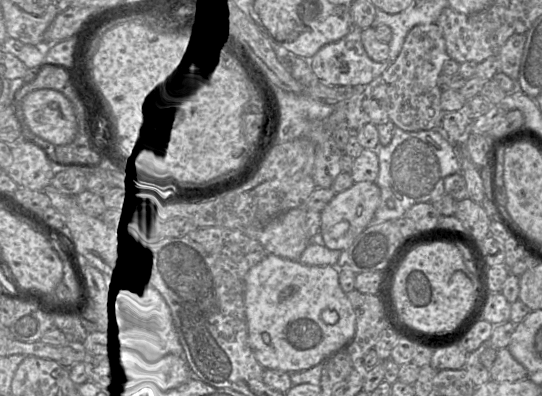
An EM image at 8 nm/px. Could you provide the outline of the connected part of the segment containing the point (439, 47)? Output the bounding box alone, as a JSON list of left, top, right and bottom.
[346,23,447,133]

